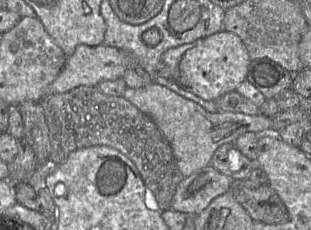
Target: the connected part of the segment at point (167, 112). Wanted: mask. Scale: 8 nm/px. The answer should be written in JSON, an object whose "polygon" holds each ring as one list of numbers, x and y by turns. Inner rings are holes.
{"polygon":[[151,83,140,88,127,87,123,97,156,124,170,144,177,167,184,177,188,177,194,172,210,165,214,152,221,145,234,143,244,133,275,134,272,133,271,118,261,114,210,113,199,104,156,83]]}

